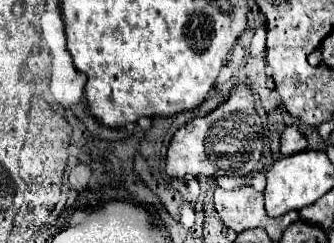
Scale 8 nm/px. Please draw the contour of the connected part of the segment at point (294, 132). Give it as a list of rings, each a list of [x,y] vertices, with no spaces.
[[[286,126],[284,132],[282,132],[280,144],[282,144],[280,152],[282,152],[284,156],[290,156],[290,154],[298,154],[298,152],[306,150],[308,140],[300,134],[300,130],[298,130],[296,126]]]

